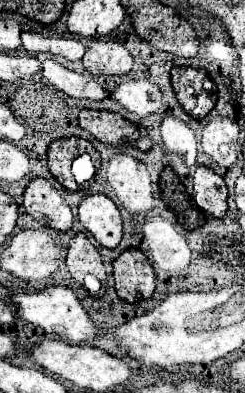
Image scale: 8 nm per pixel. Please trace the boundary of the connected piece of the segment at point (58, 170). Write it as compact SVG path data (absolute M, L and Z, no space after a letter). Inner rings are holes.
M75 136L67 140L55 140L47 150L49 170L61 184L65 184L67 190L79 190L79 184L71 174L71 162L79 154L83 154L83 140Z

